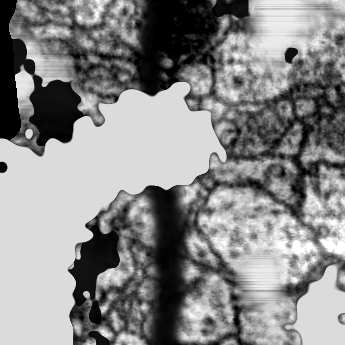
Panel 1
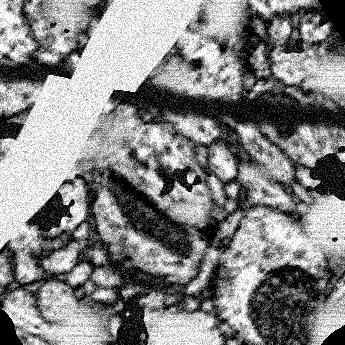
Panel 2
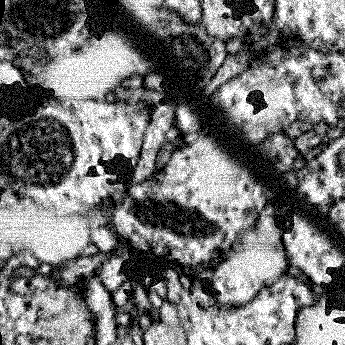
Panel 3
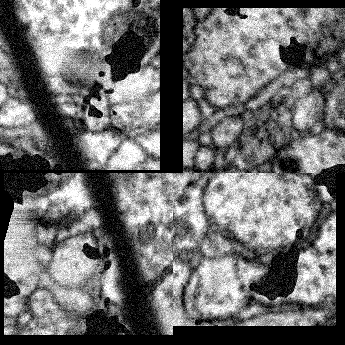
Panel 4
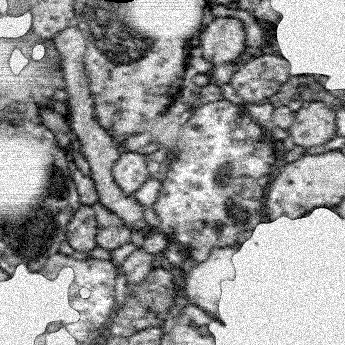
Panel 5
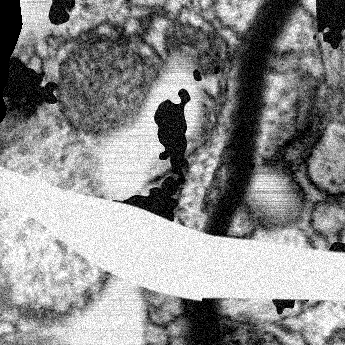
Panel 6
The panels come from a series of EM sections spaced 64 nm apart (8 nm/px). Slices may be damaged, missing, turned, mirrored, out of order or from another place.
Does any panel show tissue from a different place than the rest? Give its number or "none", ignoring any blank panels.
6

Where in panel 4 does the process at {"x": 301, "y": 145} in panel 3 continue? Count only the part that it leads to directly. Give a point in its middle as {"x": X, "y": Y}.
{"x": 302, "y": 88}

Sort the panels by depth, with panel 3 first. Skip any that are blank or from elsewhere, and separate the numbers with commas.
3, 2, 1, 5, 4

